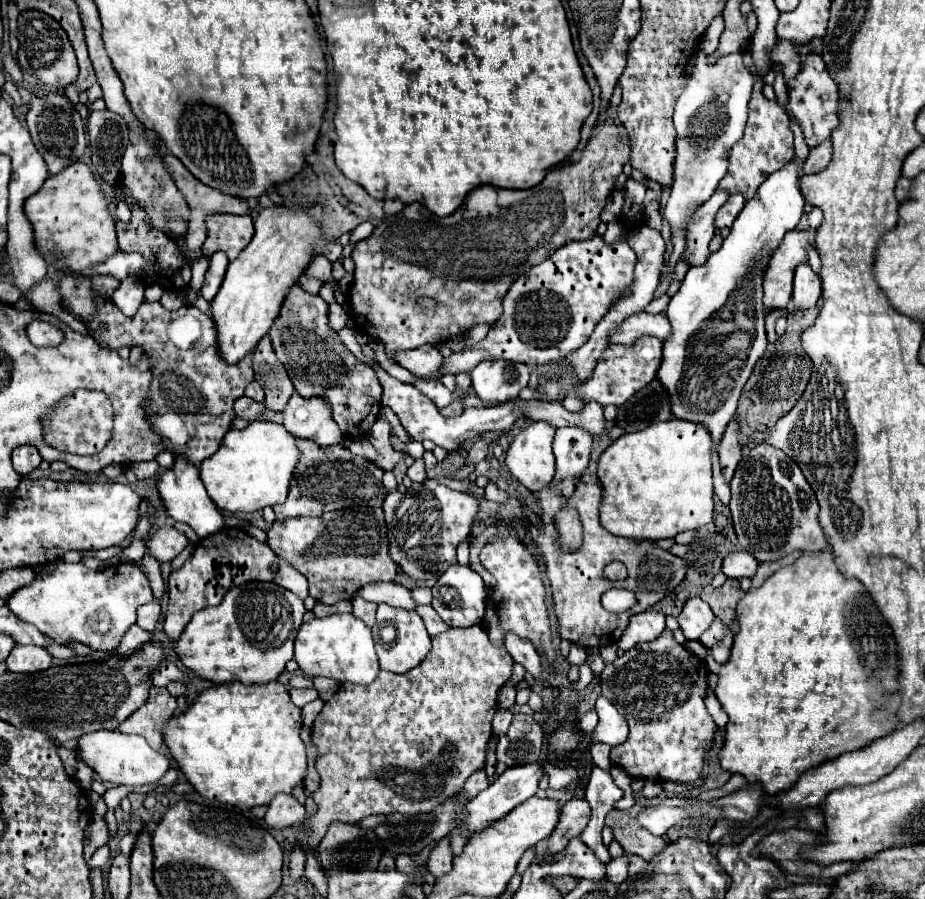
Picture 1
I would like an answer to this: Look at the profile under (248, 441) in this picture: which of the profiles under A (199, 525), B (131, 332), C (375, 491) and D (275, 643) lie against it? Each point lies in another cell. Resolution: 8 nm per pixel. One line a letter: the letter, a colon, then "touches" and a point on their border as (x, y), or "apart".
A: touches (206, 490)
B: touches (216, 450)
C: touches (293, 474)
D: apart

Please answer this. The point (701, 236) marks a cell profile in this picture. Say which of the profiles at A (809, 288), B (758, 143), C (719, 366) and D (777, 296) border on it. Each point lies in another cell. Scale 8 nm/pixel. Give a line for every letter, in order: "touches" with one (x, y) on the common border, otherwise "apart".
A: apart
B: touches (725, 190)
C: touches (703, 263)
D: apart

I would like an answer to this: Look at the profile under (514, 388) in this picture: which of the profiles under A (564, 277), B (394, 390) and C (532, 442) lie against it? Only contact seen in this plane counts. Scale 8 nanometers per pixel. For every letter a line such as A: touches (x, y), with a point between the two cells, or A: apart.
A: touches (502, 359)
B: touches (508, 400)
C: apart

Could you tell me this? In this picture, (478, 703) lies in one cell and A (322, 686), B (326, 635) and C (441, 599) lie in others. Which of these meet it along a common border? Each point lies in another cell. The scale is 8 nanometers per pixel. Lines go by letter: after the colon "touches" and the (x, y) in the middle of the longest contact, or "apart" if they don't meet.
A: touches (332, 694)
B: touches (362, 684)
C: touches (464, 627)

